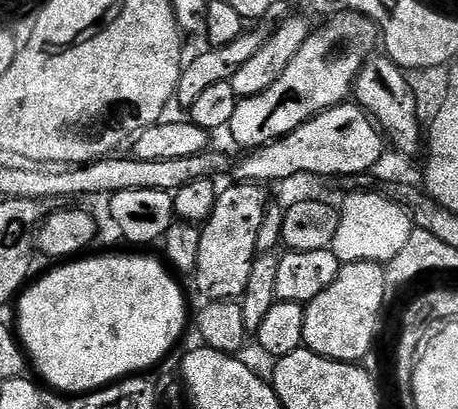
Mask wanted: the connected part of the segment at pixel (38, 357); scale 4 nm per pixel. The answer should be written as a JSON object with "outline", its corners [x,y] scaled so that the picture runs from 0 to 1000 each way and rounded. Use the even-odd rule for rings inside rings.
{"outline":[[[216,623],[210,633],[190,631],[122,650],[129,653],[122,663],[107,665],[76,694],[70,689],[37,731],[37,819],[52,861],[72,897],[85,905],[83,924],[96,939],[103,934],[107,944],[144,961],[212,956],[306,912],[317,895],[336,900],[376,866],[371,858],[380,853],[382,836],[400,819],[400,797],[413,790],[400,711],[380,682],[384,675],[354,641],[347,645],[321,623]]]}

